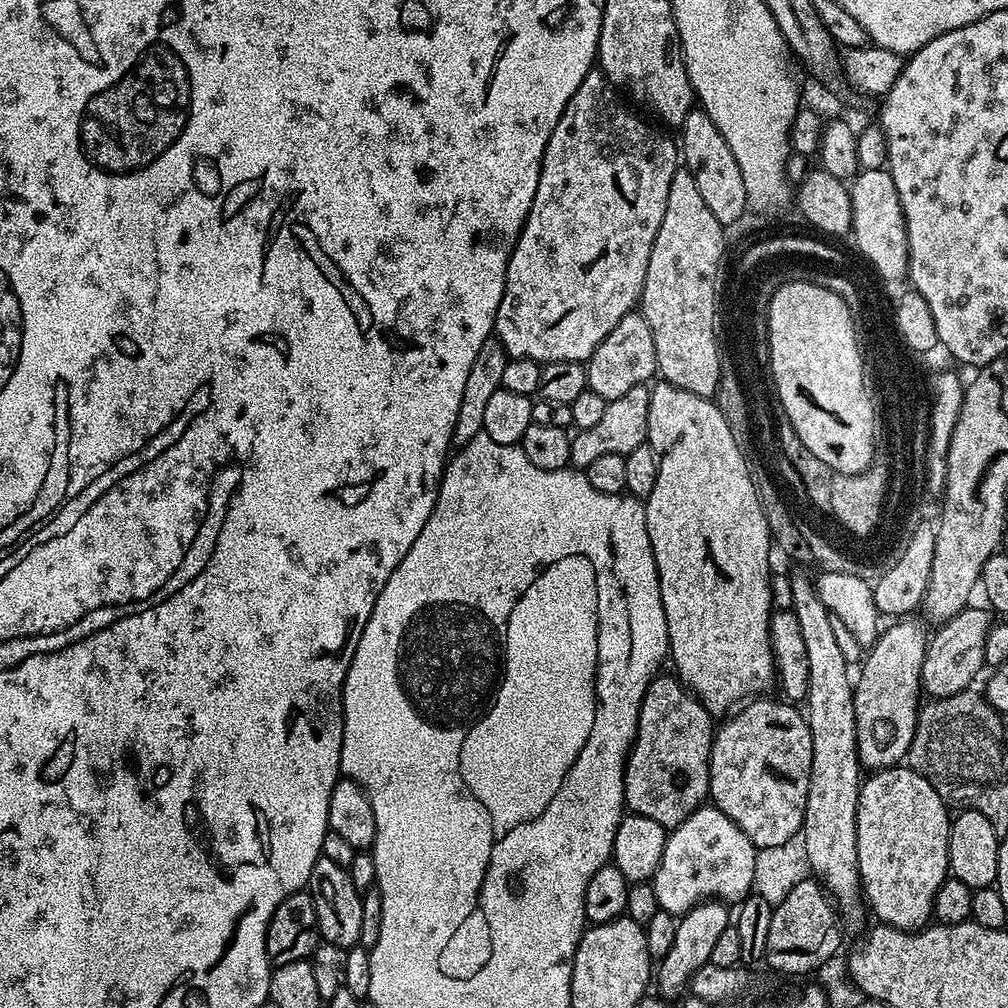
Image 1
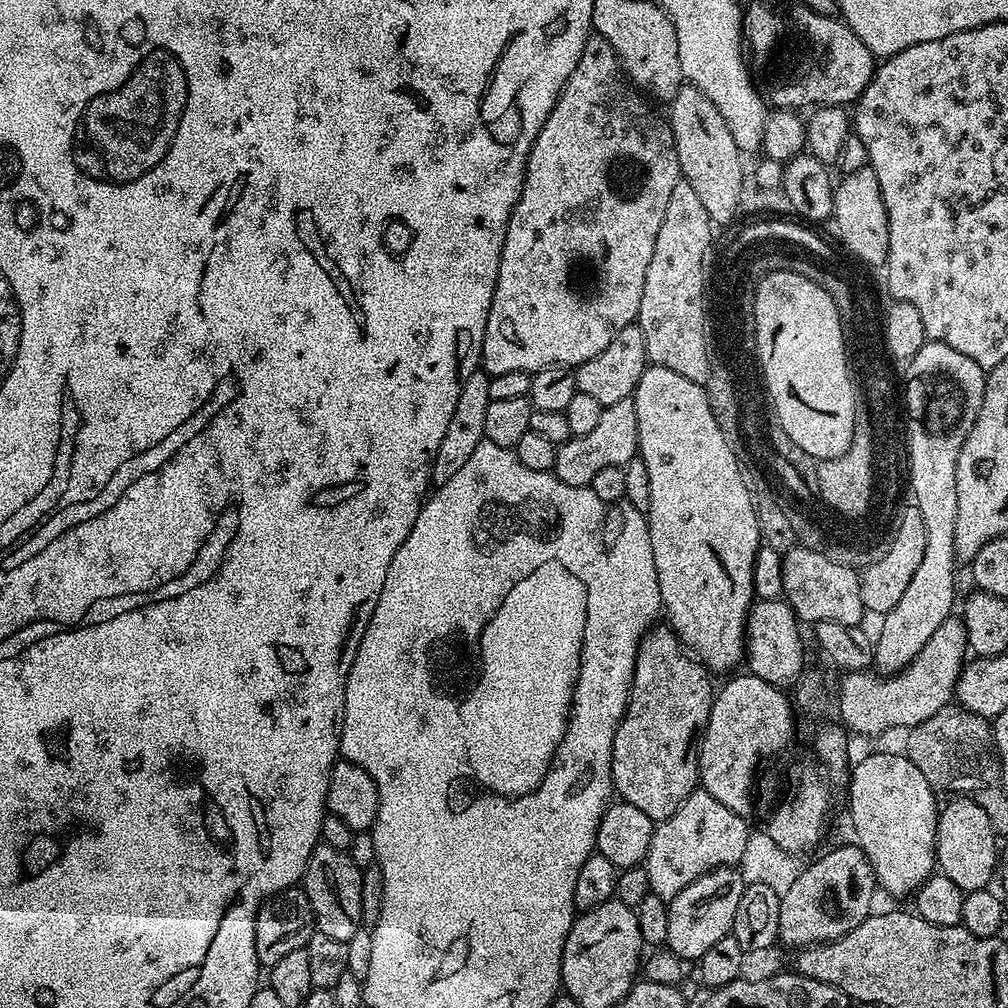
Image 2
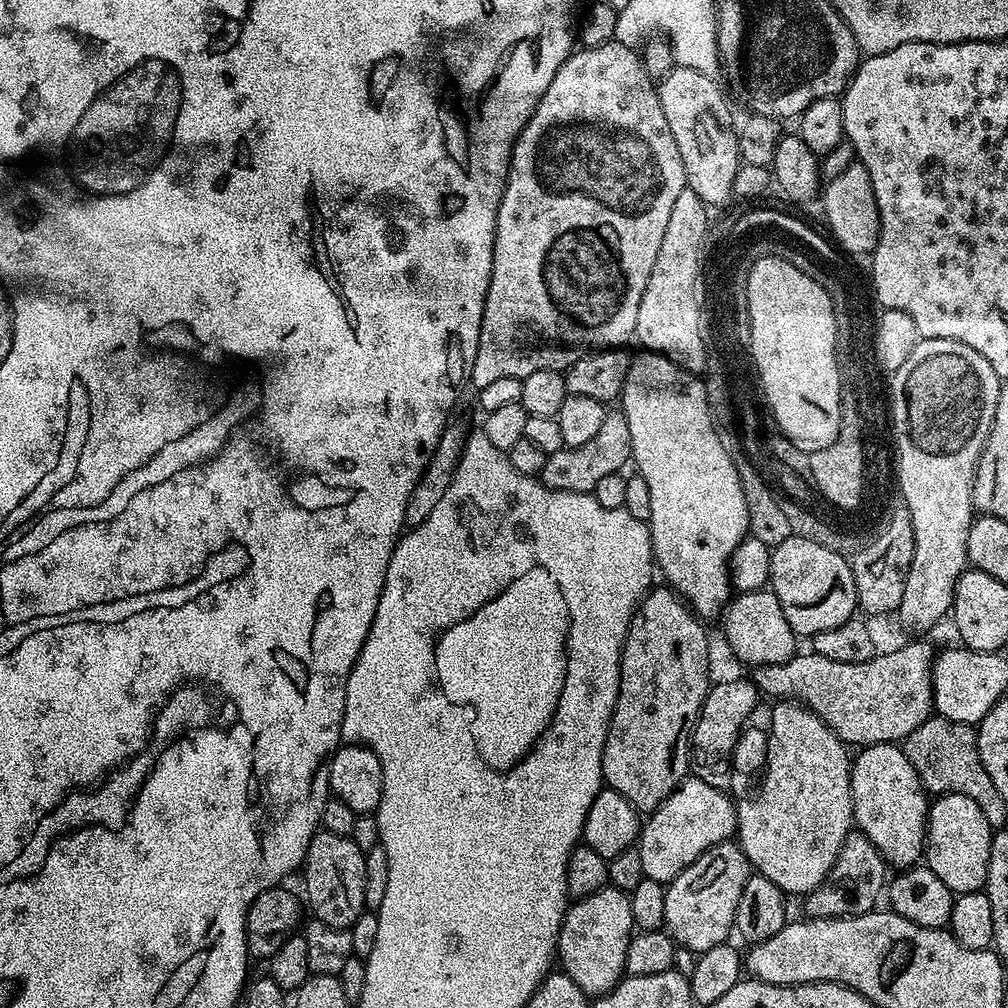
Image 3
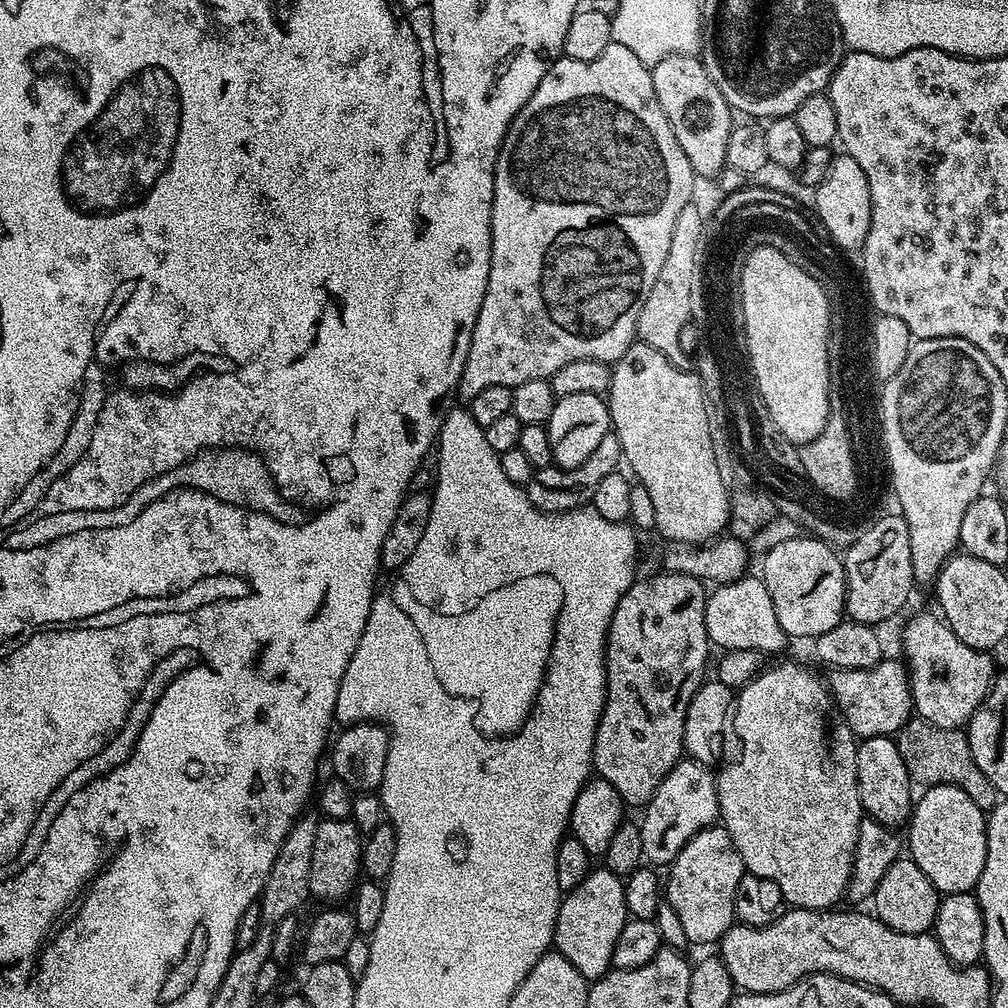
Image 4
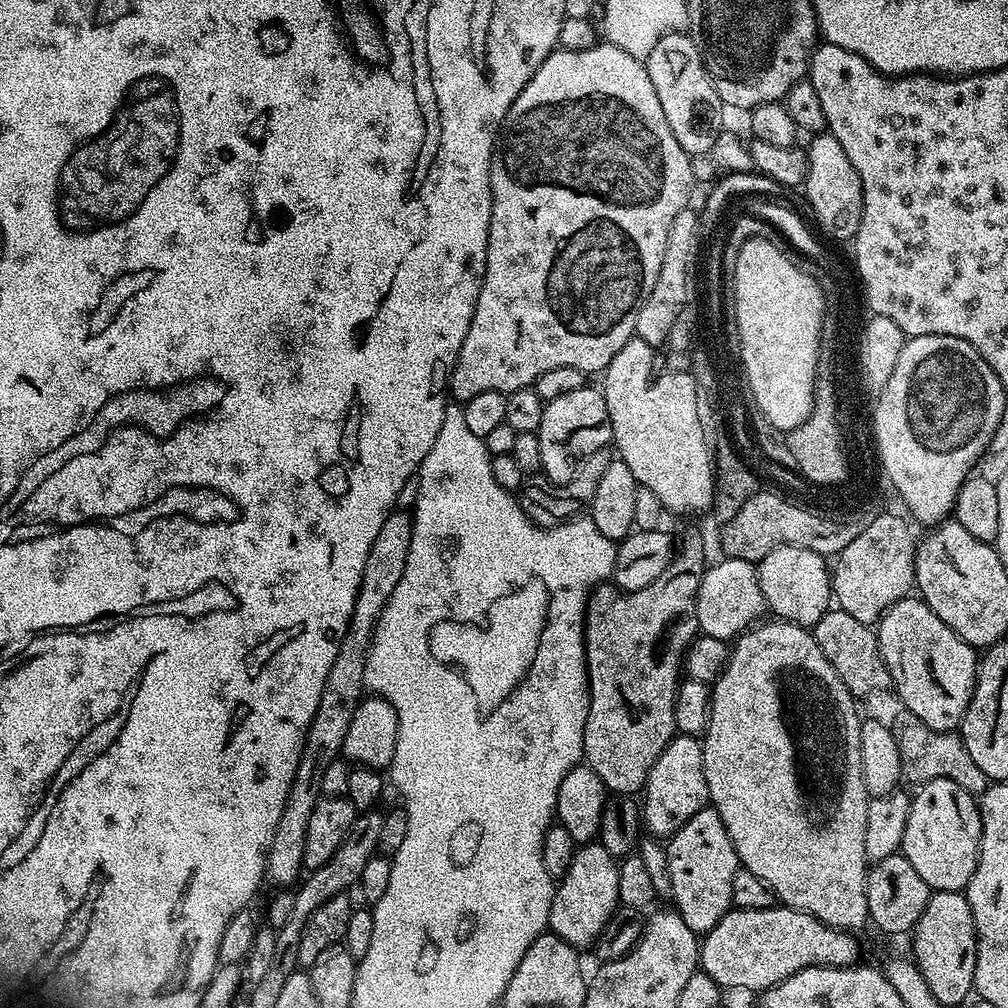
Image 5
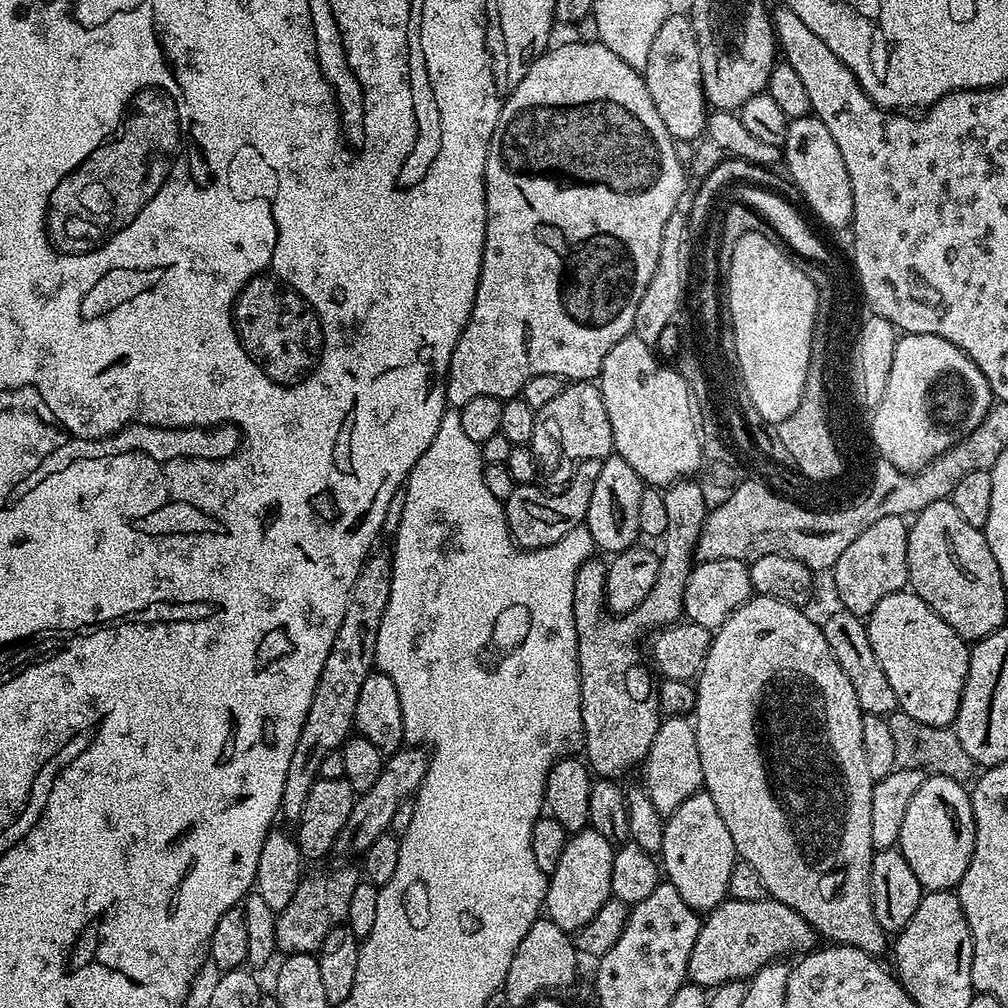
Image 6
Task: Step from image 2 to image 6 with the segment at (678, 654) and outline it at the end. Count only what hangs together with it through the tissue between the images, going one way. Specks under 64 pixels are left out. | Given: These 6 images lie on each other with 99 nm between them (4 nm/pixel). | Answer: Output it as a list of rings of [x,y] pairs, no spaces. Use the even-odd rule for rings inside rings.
[[[685,478],[683,480],[676,481],[675,484],[668,485],[663,489],[664,501],[666,502],[666,530],[662,537],[662,543],[664,543],[664,552],[660,556],[660,569],[658,570],[658,578],[654,582],[654,586],[650,590],[650,594],[646,594],[646,598],[642,598],[642,602],[633,610],[628,612],[625,616],[618,616],[609,614],[606,611],[606,605],[604,603],[604,591],[606,590],[606,574],[608,573],[608,565],[602,559],[593,558],[582,562],[582,566],[578,570],[578,574],[574,574],[574,626],[576,627],[576,649],[578,650],[578,666],[580,667],[580,709],[582,710],[582,726],[584,727],[582,733],[582,739],[584,739],[584,752],[586,757],[586,763],[593,773],[600,778],[620,778],[623,772],[628,772],[632,767],[639,765],[641,761],[647,757],[650,746],[654,742],[654,734],[658,734],[658,726],[662,719],[662,713],[660,710],[660,703],[656,697],[656,689],[658,687],[657,681],[652,681],[654,672],[647,663],[646,665],[640,661],[640,639],[647,637],[649,634],[668,627],[669,624],[677,623],[684,616],[684,595],[686,594],[686,582],[690,578],[692,569],[694,567],[694,557],[696,554],[696,543],[698,538],[702,534],[702,526],[704,520],[708,517],[709,507],[706,501],[702,498],[702,490],[704,488],[700,485],[699,479]]]

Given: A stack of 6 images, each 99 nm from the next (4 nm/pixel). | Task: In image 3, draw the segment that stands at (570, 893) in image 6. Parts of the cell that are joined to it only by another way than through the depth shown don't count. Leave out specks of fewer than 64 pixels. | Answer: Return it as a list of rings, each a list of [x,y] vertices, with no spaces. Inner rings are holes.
[[[611,886],[575,901],[564,914],[558,945],[559,967],[578,982],[585,996],[605,996],[625,975],[627,947],[634,935],[629,893]]]

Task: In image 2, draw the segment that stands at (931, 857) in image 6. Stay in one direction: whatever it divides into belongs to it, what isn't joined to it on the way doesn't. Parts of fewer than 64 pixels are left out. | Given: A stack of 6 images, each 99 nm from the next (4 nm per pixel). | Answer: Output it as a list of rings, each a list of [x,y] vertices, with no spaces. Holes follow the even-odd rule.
[[[957,796],[939,809],[936,827],[936,863],[939,875],[950,878],[954,886],[964,892],[973,892],[989,887],[998,872],[998,834],[986,818],[986,810],[978,802]]]

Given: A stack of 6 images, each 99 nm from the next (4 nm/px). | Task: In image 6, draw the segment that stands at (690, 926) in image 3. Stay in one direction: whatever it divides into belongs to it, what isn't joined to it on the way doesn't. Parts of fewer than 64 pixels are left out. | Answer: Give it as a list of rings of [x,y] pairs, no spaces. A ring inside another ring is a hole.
[[[703,790],[696,792],[678,810],[674,810],[664,821],[664,837],[662,850],[658,853],[662,861],[662,872],[667,883],[682,894],[682,902],[690,906],[695,912],[707,914],[718,907],[723,900],[729,899],[728,887],[730,886],[730,870],[734,870],[736,861],[736,847],[734,838],[730,838],[730,830],[726,830],[726,822],[722,822],[722,814],[718,814],[718,806],[714,806],[714,798]]]

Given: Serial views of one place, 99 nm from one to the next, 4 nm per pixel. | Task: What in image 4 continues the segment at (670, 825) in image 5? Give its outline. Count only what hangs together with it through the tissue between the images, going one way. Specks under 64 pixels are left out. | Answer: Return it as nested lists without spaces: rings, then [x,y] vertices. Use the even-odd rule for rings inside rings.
[[[681,758],[662,778],[658,790],[651,796],[647,804],[643,805],[644,817],[638,820],[642,834],[642,850],[644,860],[649,865],[671,865],[672,859],[698,834],[703,828],[713,827],[720,815],[718,794],[716,793],[716,778],[709,765]]]

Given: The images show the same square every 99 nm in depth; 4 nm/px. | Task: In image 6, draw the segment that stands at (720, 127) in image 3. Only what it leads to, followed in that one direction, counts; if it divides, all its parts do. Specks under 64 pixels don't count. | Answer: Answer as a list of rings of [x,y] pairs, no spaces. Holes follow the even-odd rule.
[[[670,14],[666,22],[662,22],[658,34],[654,34],[654,42],[650,46],[650,58],[646,58],[646,66],[642,70],[646,86],[650,90],[650,98],[654,98],[654,110],[658,110],[658,118],[666,122],[666,130],[672,139],[696,142],[705,135],[710,115],[710,105],[704,99],[704,83],[700,69],[700,48],[696,45],[696,31],[692,25],[691,15],[676,16]]]

